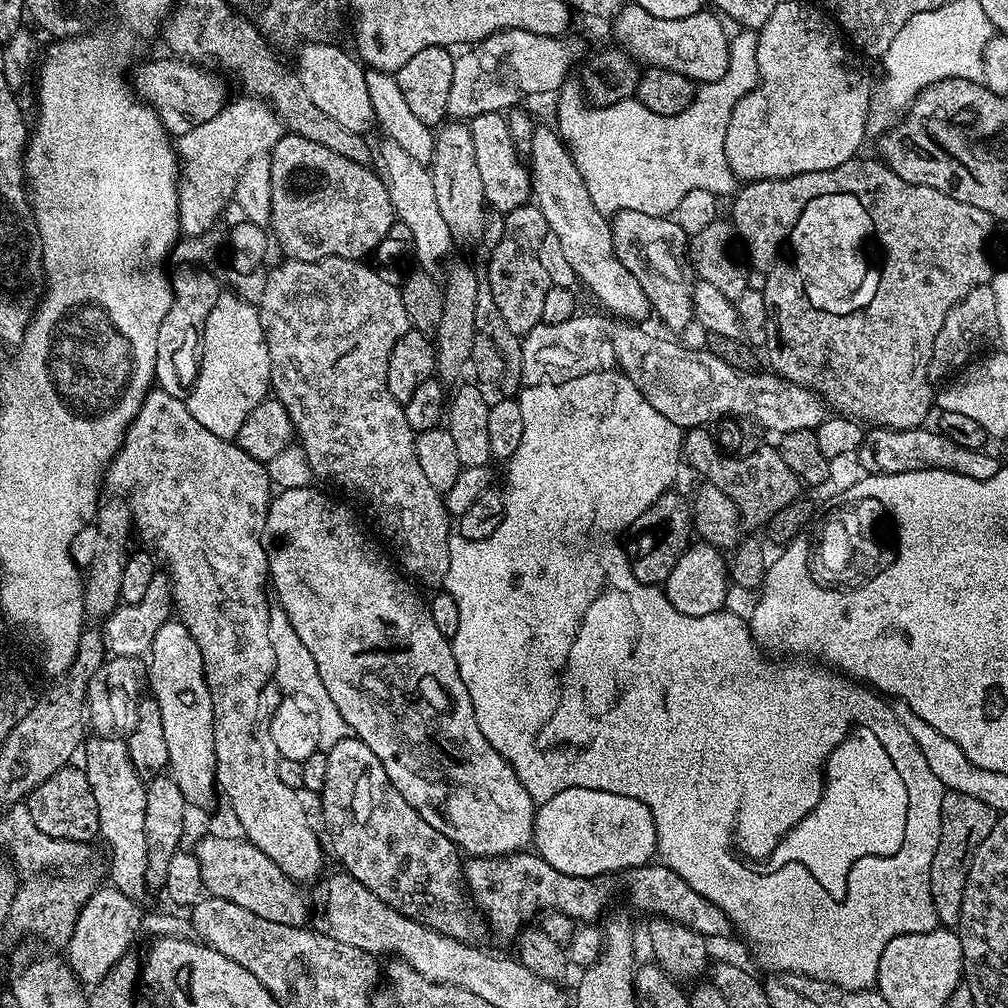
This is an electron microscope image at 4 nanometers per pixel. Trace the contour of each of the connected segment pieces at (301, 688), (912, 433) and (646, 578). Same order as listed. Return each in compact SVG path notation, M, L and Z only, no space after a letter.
M276 606L270 614L270 646L274 646L274 662L276 663L276 686L284 694L304 694L314 702L317 710L317 728L320 731L320 744L325 749L333 748L339 740L345 740L354 735L352 728L342 718L338 706L326 694L326 686L322 686L322 674L318 674L318 666L314 666L314 657L302 638L290 626L290 618L284 613L283 608Z
M872 426L864 433L864 440L858 451L860 464L868 474L889 476L890 474L906 474L922 470L946 470L950 474L962 474L962 478L985 480L994 478L1001 466L999 459L988 453L988 450L967 449L958 442L944 436L939 430L931 432L928 426L911 428L910 430L894 430Z
M676 490L663 492L658 502L654 502L654 506L646 510L646 514L638 517L631 529L631 536L632 541L627 541L626 551L634 578L638 578L638 582L643 584L663 585L670 570L674 570L674 562L682 558L694 536L693 505L689 497L679 496Z

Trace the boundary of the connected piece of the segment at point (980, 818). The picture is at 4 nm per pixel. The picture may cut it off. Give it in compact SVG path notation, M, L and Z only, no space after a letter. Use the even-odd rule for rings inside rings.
M945 791L942 802L941 837L934 862L930 866L930 898L934 902L936 919L941 925L959 925L962 910L962 894L968 877L968 867L972 865L972 856L982 846L986 834L994 826L997 813L993 812L986 802L970 798L970 794L958 794Z

